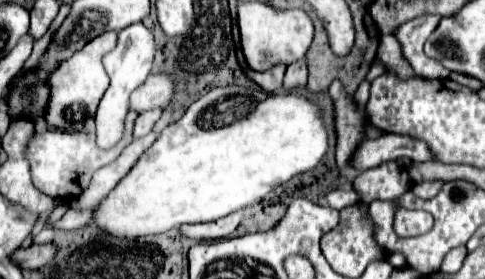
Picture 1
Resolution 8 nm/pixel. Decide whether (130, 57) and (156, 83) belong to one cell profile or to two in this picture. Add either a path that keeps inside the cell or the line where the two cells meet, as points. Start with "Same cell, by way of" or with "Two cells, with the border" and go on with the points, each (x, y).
Two cells, with the border (129, 110), (132, 93), (140, 85), (143, 85), (143, 82), (146, 81), (153, 70)

